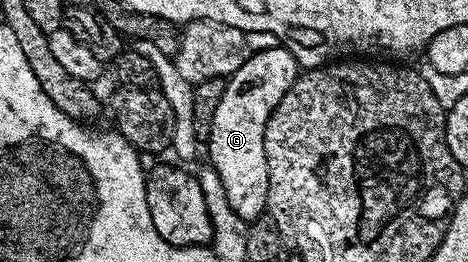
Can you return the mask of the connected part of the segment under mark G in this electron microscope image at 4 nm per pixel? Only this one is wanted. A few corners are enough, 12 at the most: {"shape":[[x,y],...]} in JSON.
{"shape":[[280,46],[227,80],[209,164],[229,206],[266,213],[265,126],[300,71]]}

